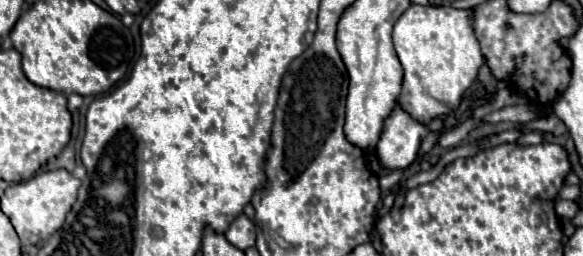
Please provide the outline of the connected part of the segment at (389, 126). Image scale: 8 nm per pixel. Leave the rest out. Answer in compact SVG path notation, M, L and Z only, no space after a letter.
M400 104L394 106L392 114L384 120L384 128L378 140L378 156L382 166L396 170L406 168L416 160L420 142L428 134L428 126L412 120Z

